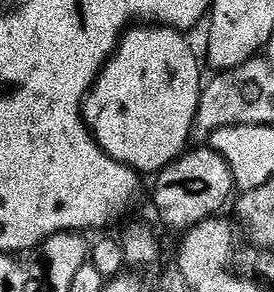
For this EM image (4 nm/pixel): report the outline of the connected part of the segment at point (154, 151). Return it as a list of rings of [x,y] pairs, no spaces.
[[[128,28],[119,47],[99,71],[99,77],[83,101],[83,119],[87,121],[87,128],[95,136],[95,140],[114,160],[134,172],[158,174],[188,151],[192,143],[199,94],[205,80],[204,77],[199,77],[199,60],[195,57],[190,42],[183,36],[186,35],[177,28]]]

